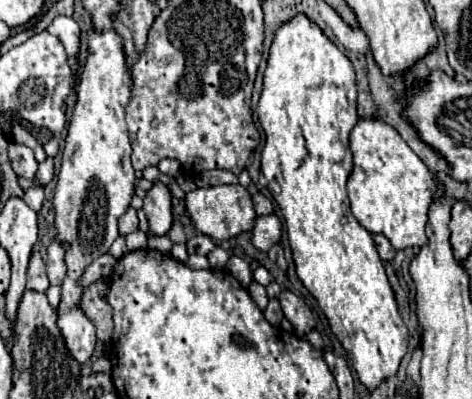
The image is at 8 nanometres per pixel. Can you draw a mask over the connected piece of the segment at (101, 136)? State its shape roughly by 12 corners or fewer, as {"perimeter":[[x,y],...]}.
{"perimeter":[[91,31],[53,199],[67,245],[57,325],[79,363],[79,279],[137,183],[123,39]]}

